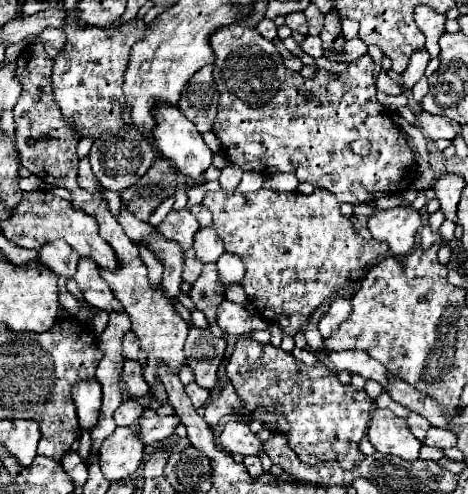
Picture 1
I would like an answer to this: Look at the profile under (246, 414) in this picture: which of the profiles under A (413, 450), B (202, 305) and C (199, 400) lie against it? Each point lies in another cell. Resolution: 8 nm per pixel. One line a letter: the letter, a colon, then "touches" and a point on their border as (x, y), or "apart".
A: touches (369, 420)
B: apart
C: apart

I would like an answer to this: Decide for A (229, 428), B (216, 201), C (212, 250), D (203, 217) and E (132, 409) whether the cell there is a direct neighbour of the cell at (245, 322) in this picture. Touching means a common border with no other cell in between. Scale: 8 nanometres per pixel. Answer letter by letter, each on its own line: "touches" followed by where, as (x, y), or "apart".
A: apart
B: touches (261, 316)
C: apart
D: apart
E: apart

